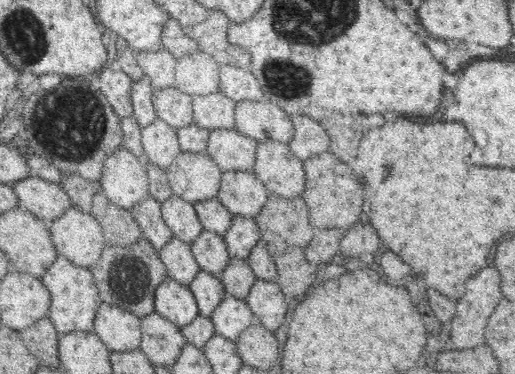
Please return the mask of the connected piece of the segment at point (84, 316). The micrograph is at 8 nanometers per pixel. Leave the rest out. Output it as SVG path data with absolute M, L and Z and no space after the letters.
M58 255L55 262L47 268L47 273L41 277L41 281L51 293L51 308L49 308L48 316L57 332L69 334L73 331L93 331L93 320L97 314L97 308L103 302L99 297L99 289L95 285L91 268L80 267L73 264L67 257Z

